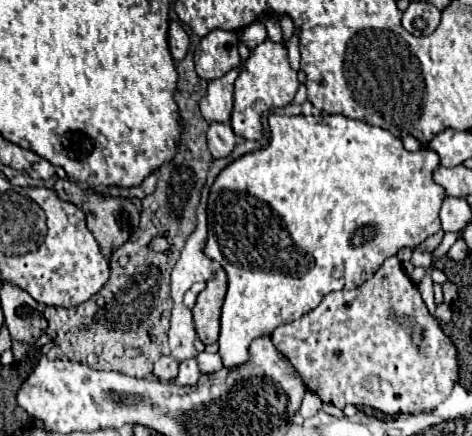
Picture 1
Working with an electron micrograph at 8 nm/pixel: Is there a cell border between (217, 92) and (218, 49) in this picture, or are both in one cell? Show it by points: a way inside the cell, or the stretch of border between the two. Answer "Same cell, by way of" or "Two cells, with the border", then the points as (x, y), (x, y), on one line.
Two cells, with the border (208, 82), (212, 80), (217, 80), (218, 78), (224, 76), (224, 74), (230, 72), (230, 70), (240, 67)

